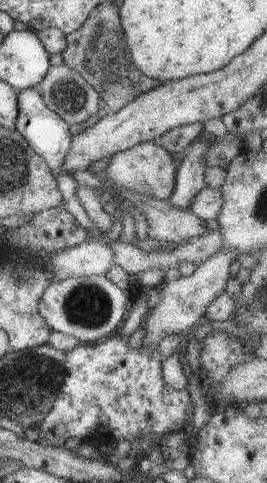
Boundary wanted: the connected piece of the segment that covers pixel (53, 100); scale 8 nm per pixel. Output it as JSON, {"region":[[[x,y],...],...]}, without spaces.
{"region":[[[65,64],[51,66],[36,89],[46,105],[70,126],[85,125],[100,109],[99,94],[77,70]]]}

